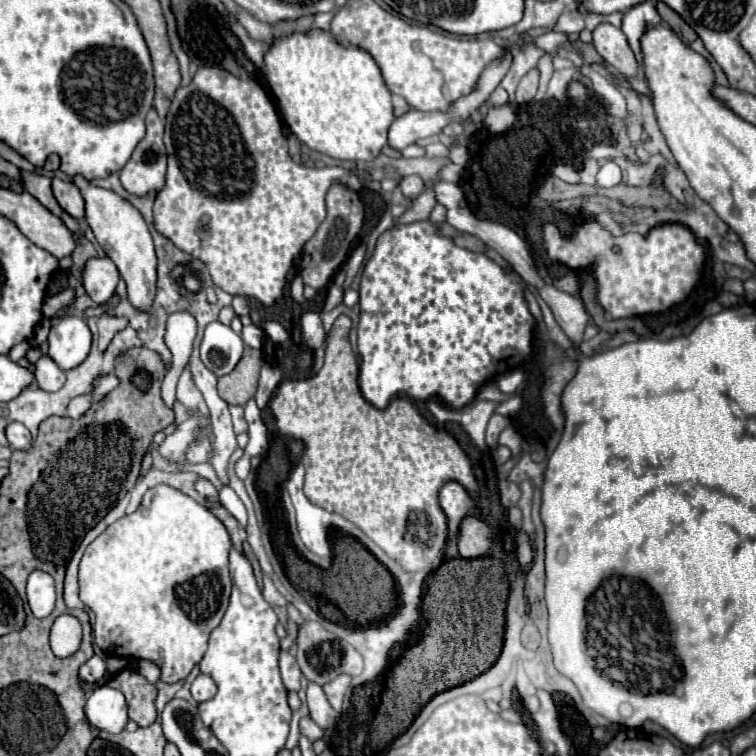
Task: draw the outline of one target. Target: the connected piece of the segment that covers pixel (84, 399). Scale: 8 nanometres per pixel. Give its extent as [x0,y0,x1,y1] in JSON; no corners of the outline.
[68,395,94,419]

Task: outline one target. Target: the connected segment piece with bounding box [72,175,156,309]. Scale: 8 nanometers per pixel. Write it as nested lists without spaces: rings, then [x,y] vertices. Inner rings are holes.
[[[74,175],[72,183],[80,189],[84,197],[86,221],[92,227],[96,241],[106,251],[106,255],[114,261],[122,279],[126,281],[128,299],[132,301],[134,307],[148,309],[156,293],[156,253],[154,253],[152,235],[148,231],[144,217],[124,197],[118,197],[118,193],[110,189],[96,187],[92,181],[88,181],[82,175]]]

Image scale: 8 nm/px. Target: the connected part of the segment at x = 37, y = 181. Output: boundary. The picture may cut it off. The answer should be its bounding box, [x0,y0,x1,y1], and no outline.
[20,171,78,231]

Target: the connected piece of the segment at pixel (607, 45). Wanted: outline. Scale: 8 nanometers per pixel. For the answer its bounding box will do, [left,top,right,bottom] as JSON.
[592,23,642,77]

